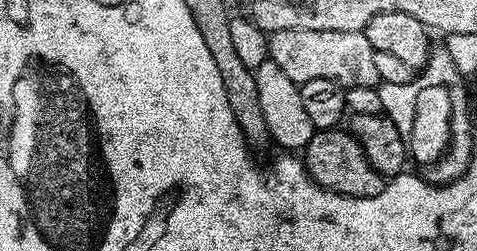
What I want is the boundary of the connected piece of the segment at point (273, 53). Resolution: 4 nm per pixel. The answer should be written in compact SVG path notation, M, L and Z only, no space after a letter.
M290 28L288 32L274 33L269 40L270 59L298 86L317 78L338 80L344 86L374 85L377 77L372 52L363 32Z

